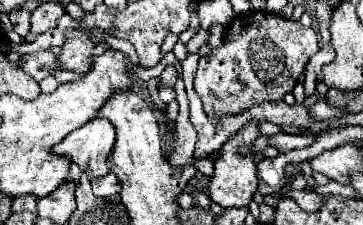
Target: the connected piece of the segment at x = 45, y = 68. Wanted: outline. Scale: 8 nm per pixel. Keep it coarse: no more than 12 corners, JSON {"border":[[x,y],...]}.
{"border":[[51,51],[23,55],[19,67],[41,81],[55,75]]}

